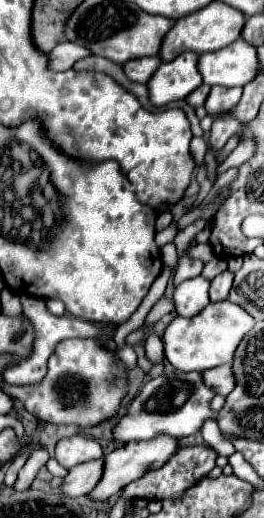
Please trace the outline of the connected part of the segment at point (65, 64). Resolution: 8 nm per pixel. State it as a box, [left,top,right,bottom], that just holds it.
[48,43,90,71]

